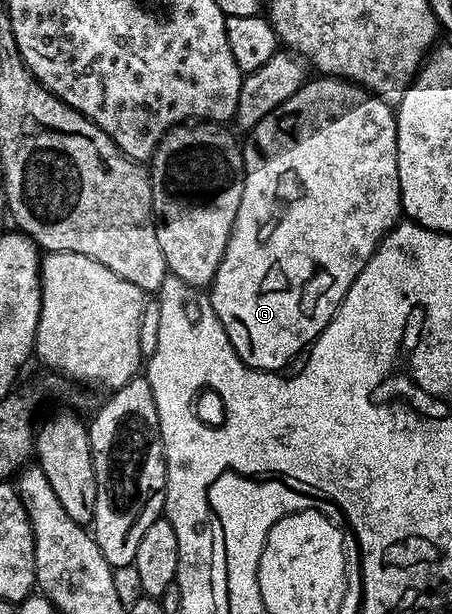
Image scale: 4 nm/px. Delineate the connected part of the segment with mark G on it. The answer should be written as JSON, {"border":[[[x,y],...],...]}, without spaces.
{"border":[[[318,76],[315,77],[315,79],[315,82],[310,82],[310,80],[303,81],[302,87],[300,87],[291,98],[284,100],[284,104],[280,104],[271,114],[264,116],[264,120],[260,120],[260,124],[256,124],[253,130],[249,131],[247,138],[250,139],[244,142],[244,149],[242,151],[242,159],[246,165],[246,175],[244,176],[244,196],[240,196],[240,212],[236,212],[236,224],[232,224],[232,236],[228,240],[228,248],[224,248],[224,256],[220,260],[220,268],[216,268],[214,281],[211,282],[208,287],[210,303],[214,309],[214,314],[220,320],[224,332],[228,332],[228,340],[232,344],[232,348],[238,353],[240,360],[254,370],[281,371],[281,366],[288,365],[302,349],[303,353],[307,347],[317,340],[320,332],[332,320],[332,316],[336,312],[338,305],[344,300],[348,288],[352,288],[356,276],[360,276],[360,272],[364,272],[364,264],[368,264],[368,260],[378,250],[378,246],[384,240],[384,236],[394,226],[398,225],[400,219],[403,217],[402,197],[400,196],[400,172],[398,171],[398,120],[395,107],[391,105],[391,103],[385,102],[383,98],[378,98],[376,95],[371,94],[370,91],[362,89],[361,86],[347,82],[345,78]]]}

